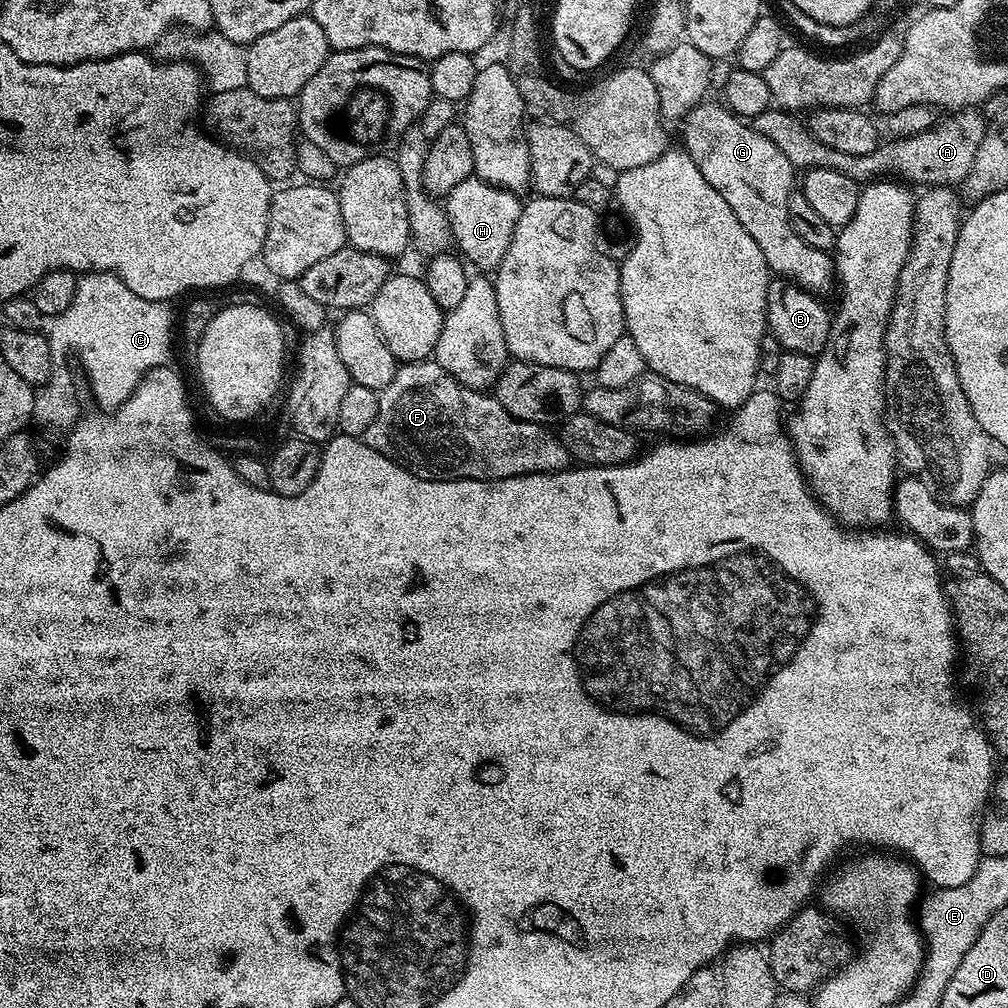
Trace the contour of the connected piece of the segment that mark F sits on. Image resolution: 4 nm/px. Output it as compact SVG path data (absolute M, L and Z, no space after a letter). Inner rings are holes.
M435 359L418 360L415 362L404 362L397 367L394 378L390 386L386 386L384 391L379 393L378 418L370 422L370 430L363 434L364 443L370 445L378 454L386 454L398 466L402 466L410 474L414 474L420 480L501 480L502 478L514 478L515 476L525 476L526 474L538 474L539 472L560 472L563 468L569 467L570 457L566 446L562 446L559 435L555 431L549 430L545 425L535 424L519 420L509 414L501 404L496 401L495 395L478 388L468 388L462 382L455 380L442 366L436 363Z

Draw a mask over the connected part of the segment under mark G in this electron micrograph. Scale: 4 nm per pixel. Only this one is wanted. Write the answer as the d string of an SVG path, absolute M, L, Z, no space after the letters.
M701 102L682 120L684 126L683 151L698 166L699 176L706 178L734 212L734 218L762 250L769 273L812 292L827 297L827 292L837 287L838 273L833 257L810 246L794 230L788 217L788 203L794 191L794 169L790 158L770 142L747 119L738 117L723 103Z

